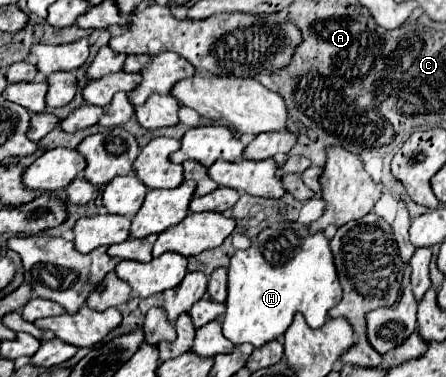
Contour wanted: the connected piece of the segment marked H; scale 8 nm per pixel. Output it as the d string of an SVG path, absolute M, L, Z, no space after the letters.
M293 224L293 234L297 236L299 244L295 250L277 250L273 244L273 238L277 236L275 230L267 228L263 230L247 250L237 250L231 258L231 266L227 270L227 300L225 300L225 316L223 316L223 336L231 340L235 346L241 346L245 342L253 344L255 348L265 346L271 340L277 340L285 334L289 328L293 316L301 312L305 316L305 322L311 328L321 328L327 320L327 312L331 306L335 306L341 300L341 284L337 280L333 254L329 248L329 240L323 232L309 236L307 228L301 224Z

